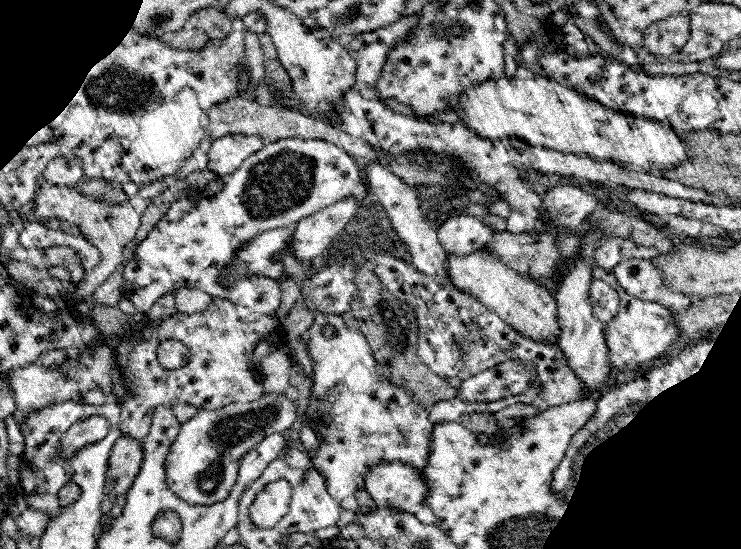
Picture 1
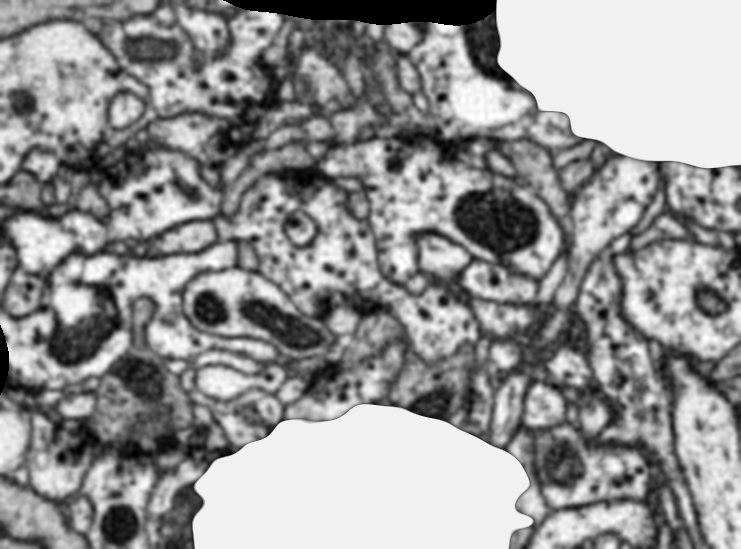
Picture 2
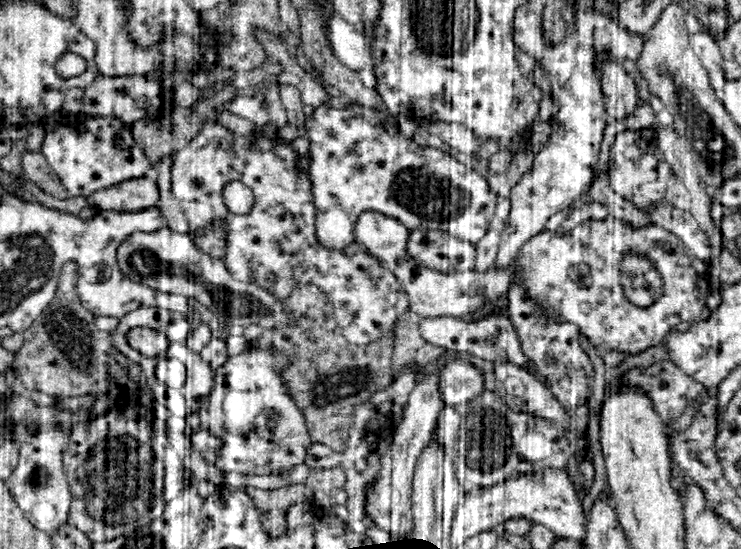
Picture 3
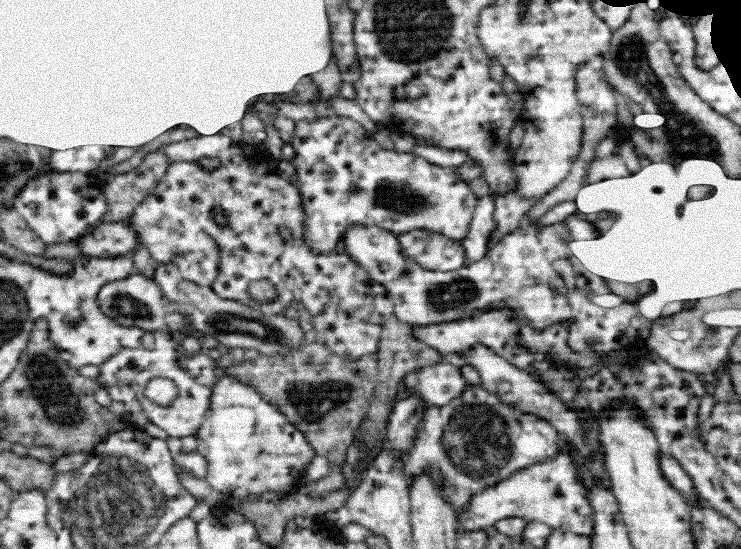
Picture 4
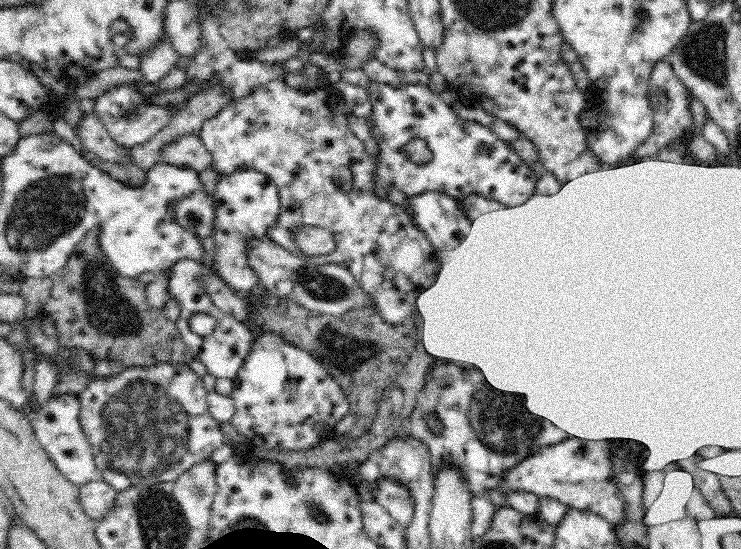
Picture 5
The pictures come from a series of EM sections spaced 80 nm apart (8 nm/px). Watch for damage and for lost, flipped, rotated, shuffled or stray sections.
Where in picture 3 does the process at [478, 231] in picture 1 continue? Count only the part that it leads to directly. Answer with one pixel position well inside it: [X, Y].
[460, 381]

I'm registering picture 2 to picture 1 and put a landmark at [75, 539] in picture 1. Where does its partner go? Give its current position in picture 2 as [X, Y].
[91, 235]

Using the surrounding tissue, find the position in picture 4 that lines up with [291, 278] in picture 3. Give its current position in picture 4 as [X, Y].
[277, 292]

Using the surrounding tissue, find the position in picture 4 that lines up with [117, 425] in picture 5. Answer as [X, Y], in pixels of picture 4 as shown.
[90, 499]

